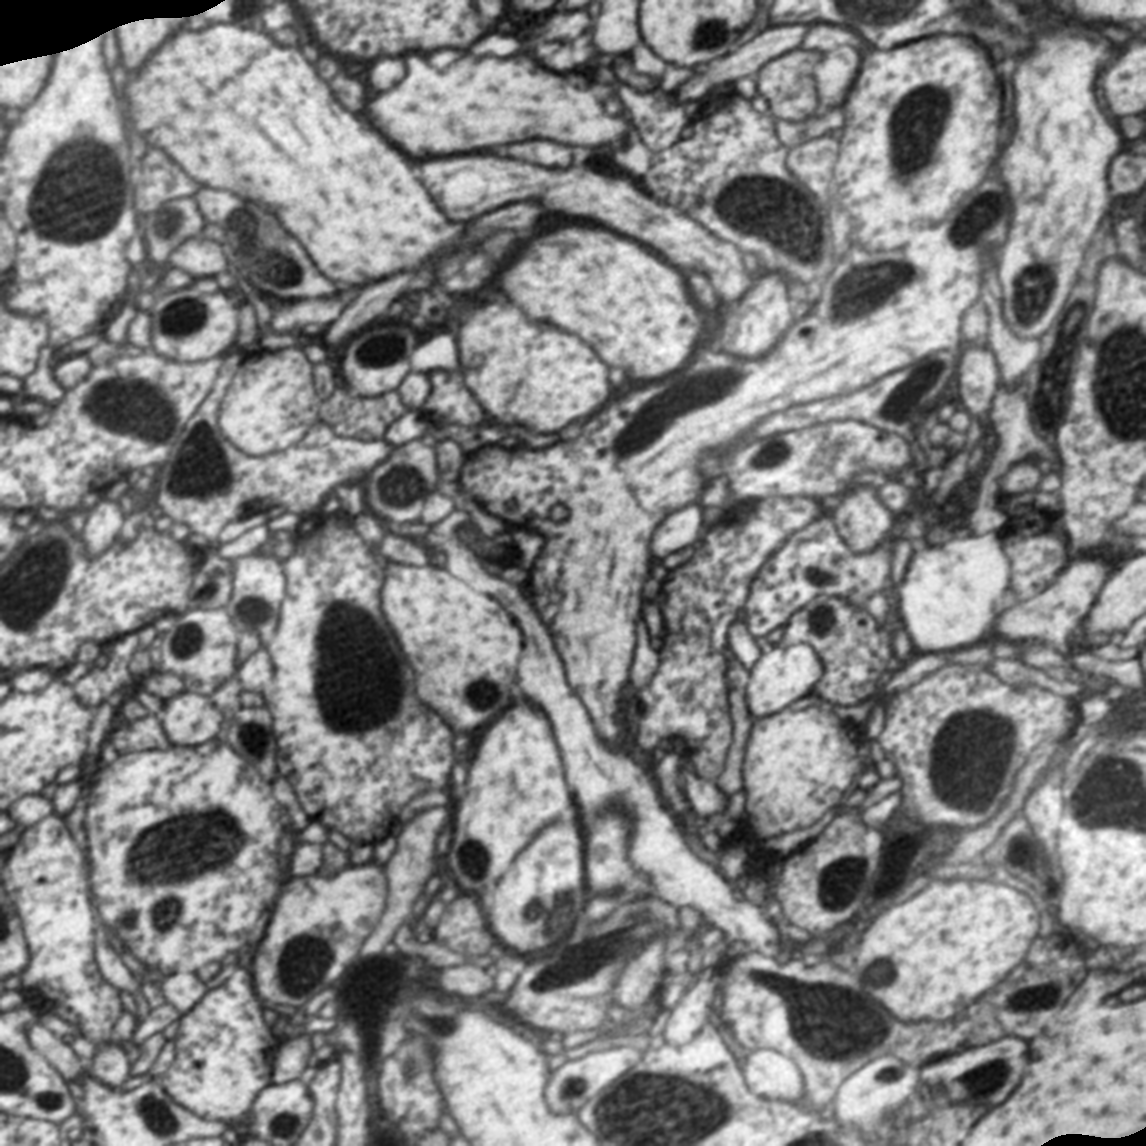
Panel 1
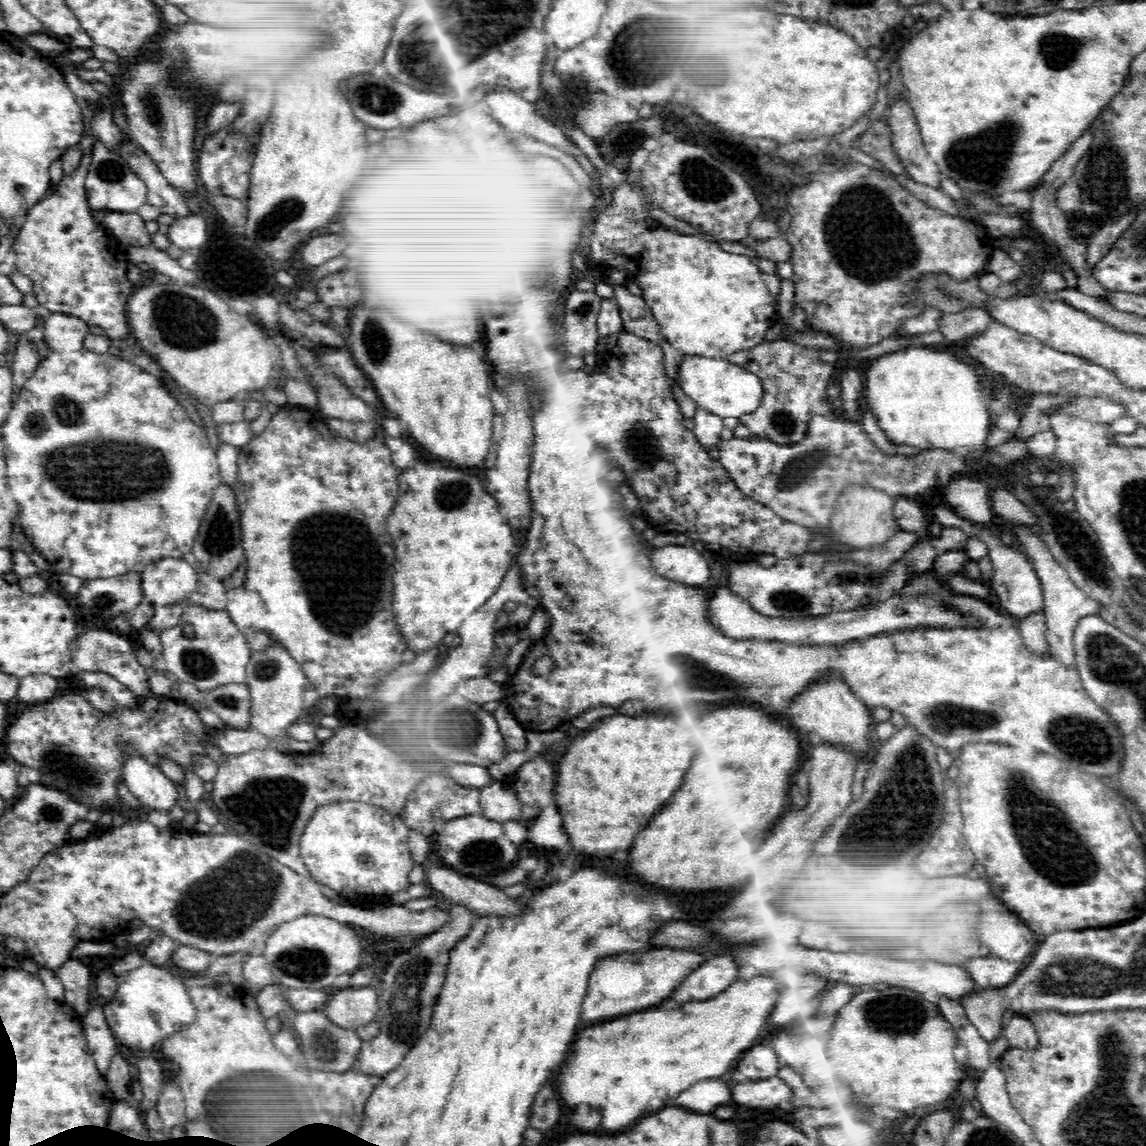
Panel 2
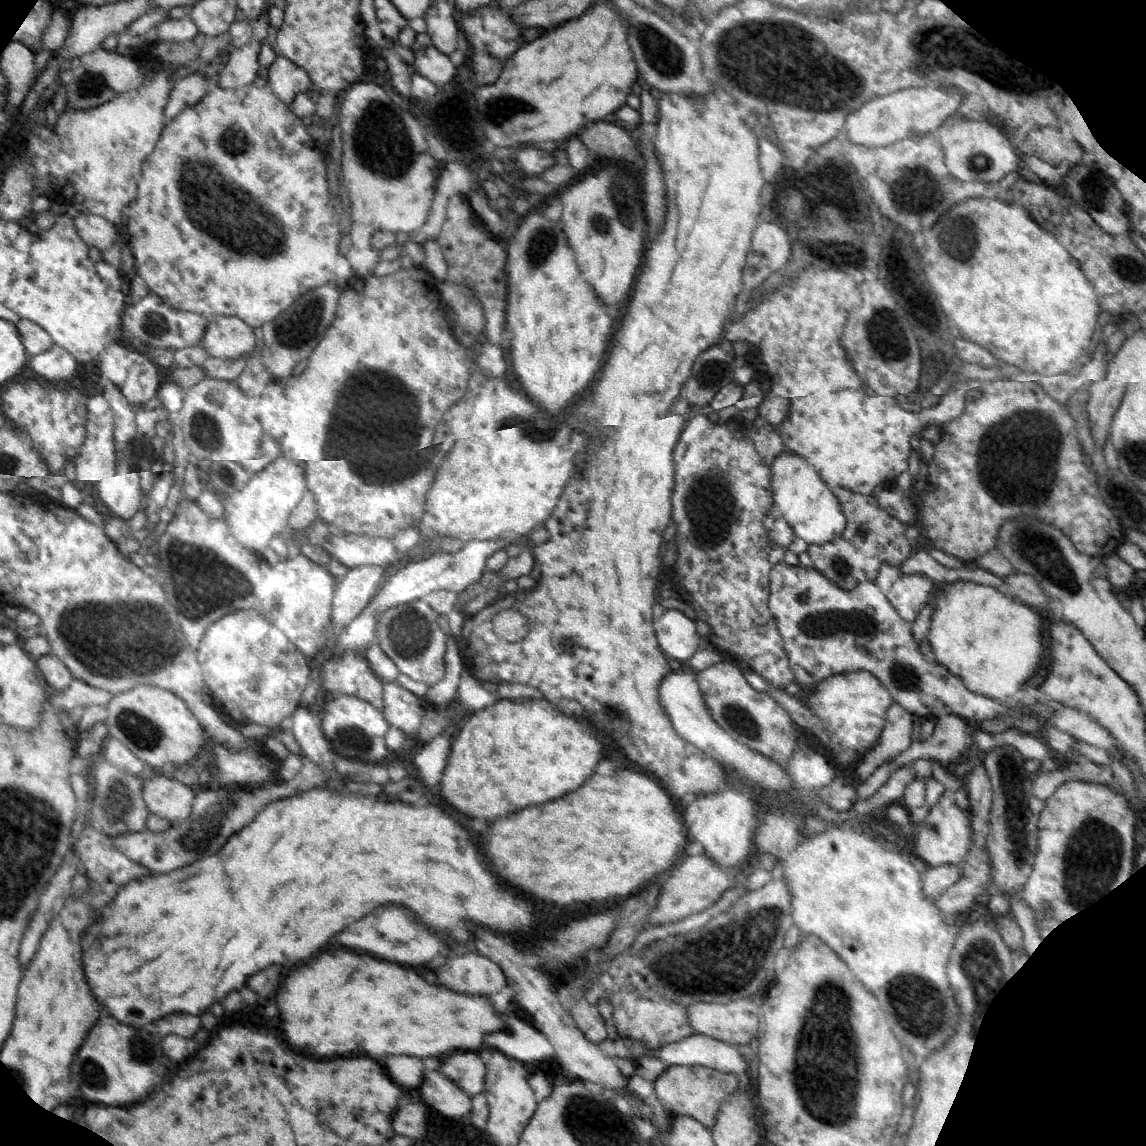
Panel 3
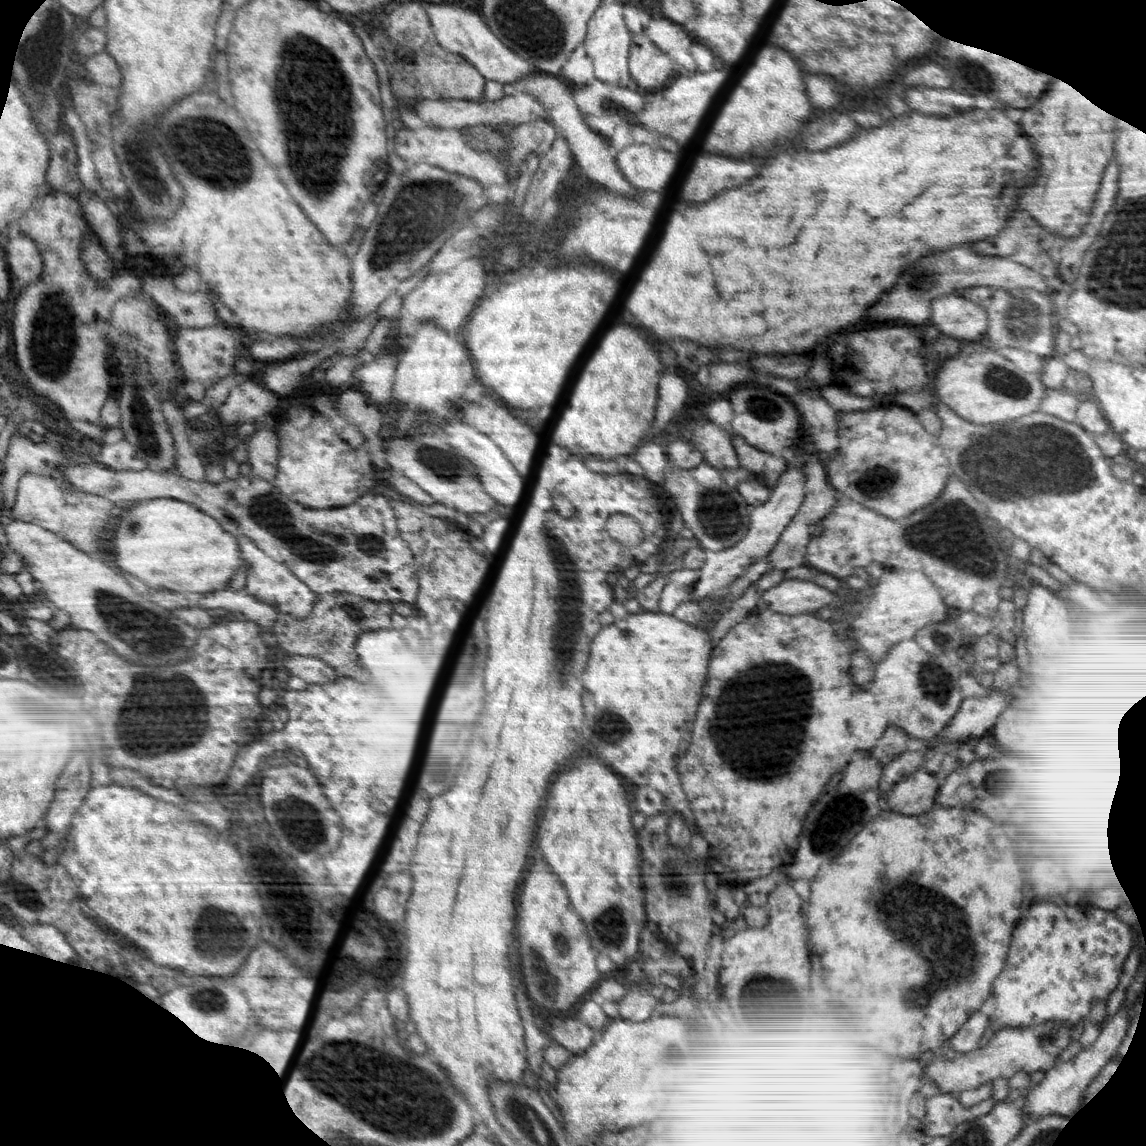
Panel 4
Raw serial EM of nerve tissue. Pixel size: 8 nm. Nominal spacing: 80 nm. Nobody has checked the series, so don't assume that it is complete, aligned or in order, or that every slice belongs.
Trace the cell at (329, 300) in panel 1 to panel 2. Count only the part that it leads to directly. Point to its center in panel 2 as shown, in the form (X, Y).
(217, 892)

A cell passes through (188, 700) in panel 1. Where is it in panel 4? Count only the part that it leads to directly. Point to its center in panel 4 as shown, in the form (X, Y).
(918, 790)

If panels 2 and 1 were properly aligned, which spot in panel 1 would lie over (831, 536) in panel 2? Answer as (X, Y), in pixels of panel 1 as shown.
(825, 503)

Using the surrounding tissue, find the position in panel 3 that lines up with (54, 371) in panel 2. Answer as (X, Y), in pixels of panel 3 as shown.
(249, 106)

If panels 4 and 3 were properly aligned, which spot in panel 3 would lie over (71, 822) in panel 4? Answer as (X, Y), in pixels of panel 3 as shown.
(1093, 343)

